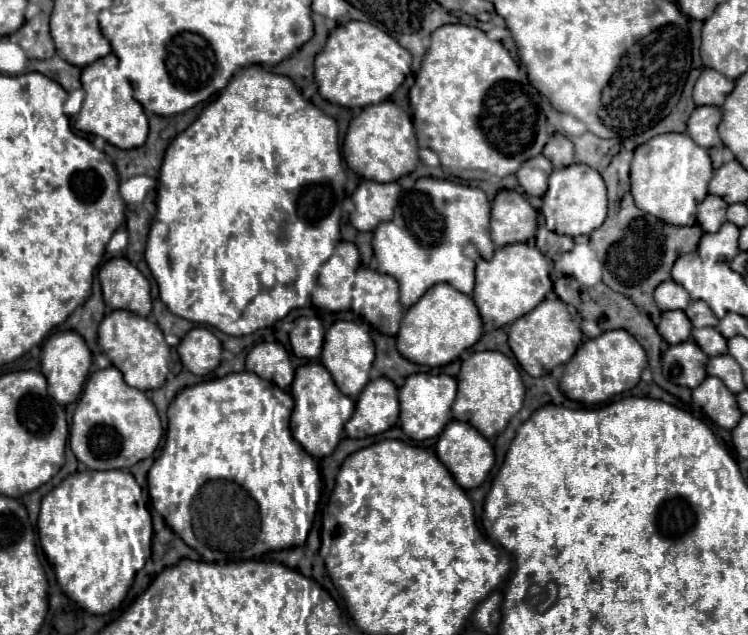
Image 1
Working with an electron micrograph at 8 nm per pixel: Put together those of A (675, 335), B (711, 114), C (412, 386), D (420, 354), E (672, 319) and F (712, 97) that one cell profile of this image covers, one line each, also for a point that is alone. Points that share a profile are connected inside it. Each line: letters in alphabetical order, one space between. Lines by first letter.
A E
B
C
D
F

